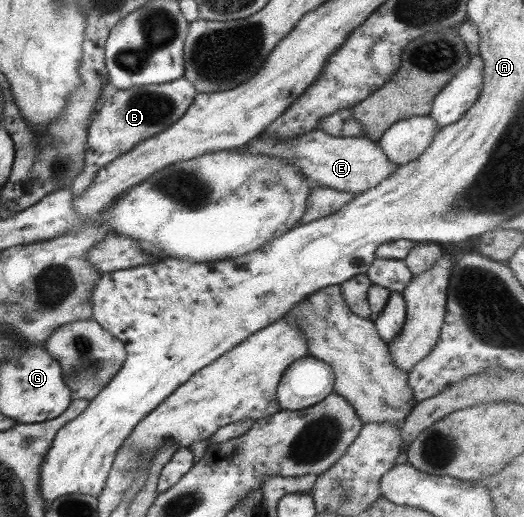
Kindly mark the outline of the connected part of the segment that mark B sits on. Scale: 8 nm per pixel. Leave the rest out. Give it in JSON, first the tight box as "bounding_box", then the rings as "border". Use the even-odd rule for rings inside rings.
{"bounding_box":[69,76,195,195],"border":[[[183,76],[155,86],[135,85],[127,89],[111,90],[88,124],[84,166],[69,187],[72,195],[83,193],[92,184],[99,169],[116,157],[128,153],[138,143],[174,125],[191,106],[195,94],[195,88]]]}

